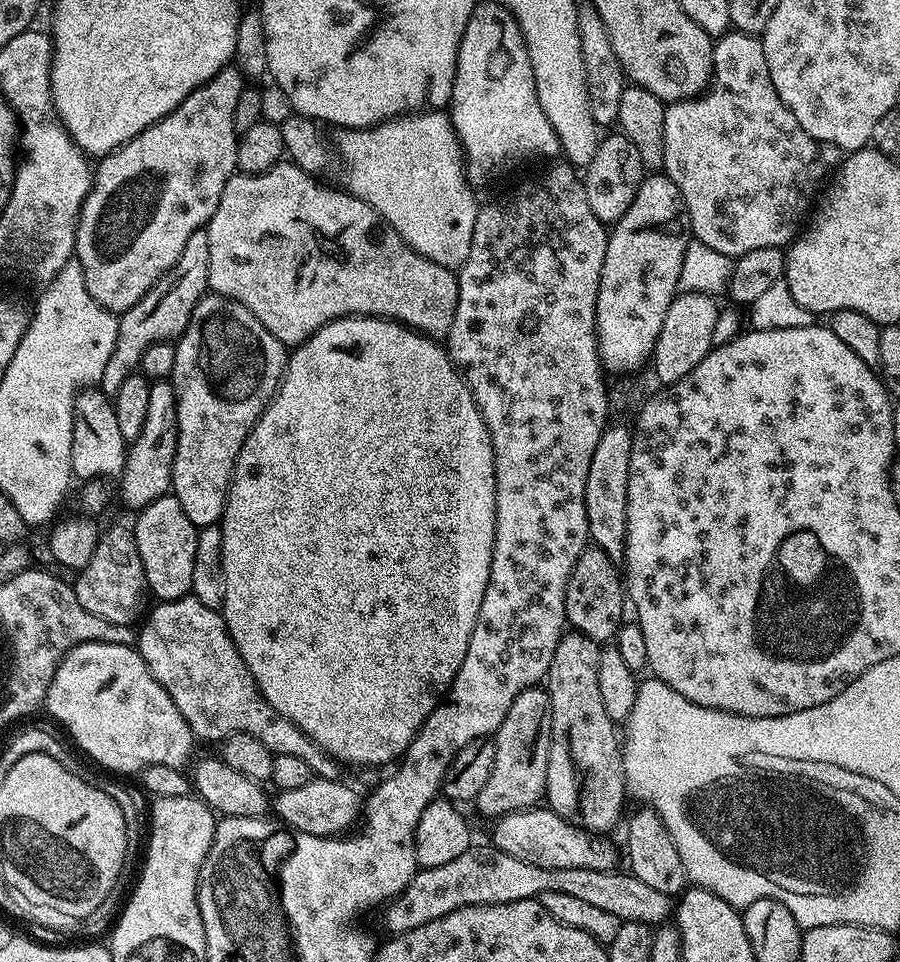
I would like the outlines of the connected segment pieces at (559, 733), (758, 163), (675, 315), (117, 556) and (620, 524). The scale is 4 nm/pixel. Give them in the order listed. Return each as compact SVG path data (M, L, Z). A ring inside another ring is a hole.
M575 630L565 631L564 635L560 637L560 641L558 642L558 646L554 650L554 658L550 662L550 670L548 671L546 677L546 691L548 693L548 697L550 698L550 706L552 707L552 741L550 742L550 750L548 751L548 769L546 770L546 782L548 783L546 789L546 804L547 807L551 808L553 812L558 813L558 815L563 816L564 819L572 821L573 824L579 824L581 828L588 829L589 832L599 832L601 834L611 833L611 828L615 826L616 823L620 820L620 810L622 808L622 804L624 800L626 801L626 789L624 786L624 766L622 761L622 748L618 741L618 736L616 740L616 728L617 725L614 723L612 719L608 717L606 714L606 706L602 706L602 694L598 691L598 654L600 653L601 645L597 643L597 641L592 640L586 634L582 634L581 632L577 632Z
M735 30L725 32L713 43L712 71L711 81L703 95L691 100L678 100L665 107L663 175L668 176L682 194L688 211L688 226L691 235L706 246L710 246L710 250L718 250L718 254L726 254L735 258L750 250L762 250L762 246L784 248L791 245L813 207L812 195L816 192L816 179L820 176L820 168L816 165L817 141L813 140L810 134L806 134L806 130L802 130L798 118L794 118L794 114L790 114L786 102L782 102L778 90L774 90L774 82L770 78L770 66L766 66L764 41L759 35Z
M681 291L673 298L670 310L666 310L666 318L662 322L662 330L658 334L658 342L650 361L651 367L656 367L656 376L661 380L661 385L667 386L678 382L712 351L714 322L719 313L717 301L704 292Z
M124 526L105 527L101 531L90 562L77 576L73 583L75 597L78 598L78 604L84 610L90 611L90 614L96 614L118 625L130 626L140 614L142 616L145 613L148 591L133 529Z
M613 423L605 427L594 458L590 458L590 474L586 474L586 522L591 543L600 548L611 560L624 559L626 540L626 482L630 470L632 433L626 427Z

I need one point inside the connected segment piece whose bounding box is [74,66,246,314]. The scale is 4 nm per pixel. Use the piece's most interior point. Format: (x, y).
(147, 197)

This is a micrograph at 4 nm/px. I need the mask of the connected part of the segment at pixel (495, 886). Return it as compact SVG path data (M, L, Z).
M473 843L458 858L446 862L446 866L434 866L433 868L420 868L412 876L401 892L387 905L389 933L399 934L422 926L426 922L434 922L434 918L442 918L459 908L474 906L475 904L505 904L514 900L530 900L539 897L541 892L561 892L570 894L570 898L579 898L582 902L590 902L590 906L598 906L598 910L606 910L606 914L614 914L623 923L638 922L649 926L660 926L664 920L673 915L674 900L671 895L662 893L651 886L646 886L642 879L633 876L628 870L570 870L569 868L543 868L537 864L531 864L525 860L519 860L516 856L506 854L501 848L491 843Z

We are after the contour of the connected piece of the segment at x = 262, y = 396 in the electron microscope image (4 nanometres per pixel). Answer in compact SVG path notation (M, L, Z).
M205 294L200 299L186 330L175 345L176 357L170 383L176 389L177 448L170 492L182 510L186 510L186 518L190 518L199 530L211 524L219 525L220 517L224 515L228 483L232 481L238 454L284 378L286 345L278 342L278 338L274 338L274 334L270 334L270 330L266 330L250 310L246 310L246 306L215 294Z

